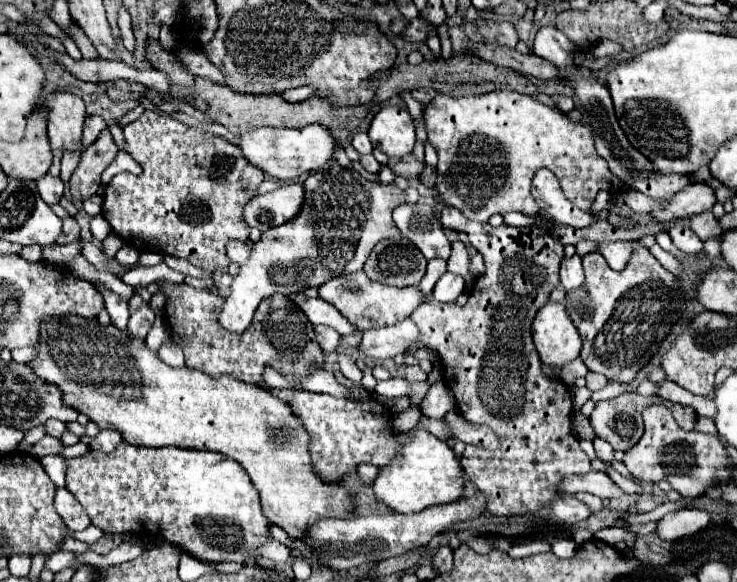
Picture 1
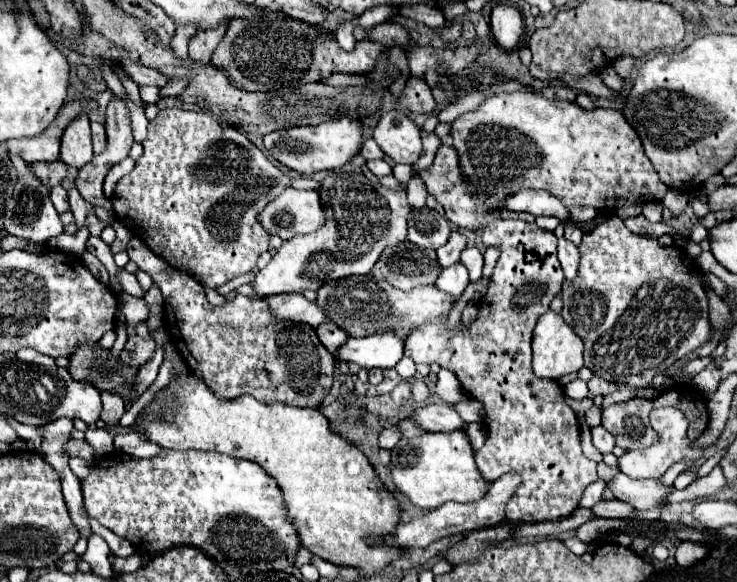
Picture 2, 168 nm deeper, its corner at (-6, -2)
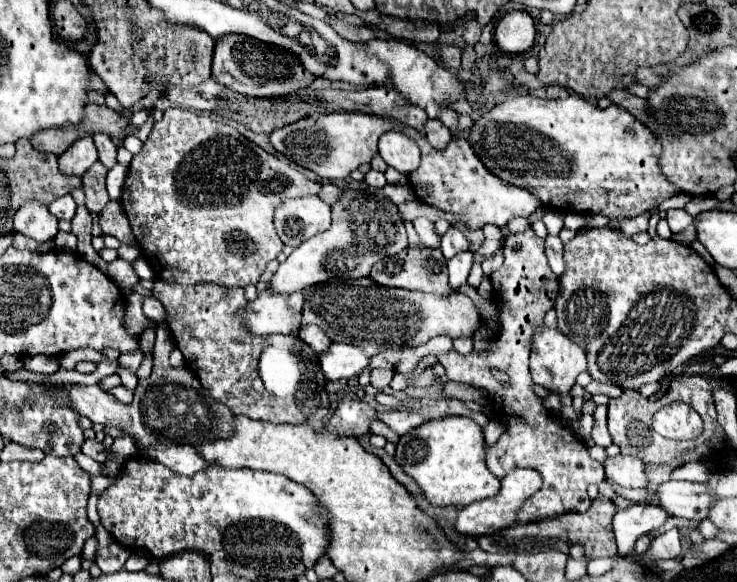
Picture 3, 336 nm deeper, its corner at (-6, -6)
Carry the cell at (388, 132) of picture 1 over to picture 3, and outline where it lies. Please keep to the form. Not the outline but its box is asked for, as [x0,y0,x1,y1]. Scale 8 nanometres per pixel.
[378,130,420,174]

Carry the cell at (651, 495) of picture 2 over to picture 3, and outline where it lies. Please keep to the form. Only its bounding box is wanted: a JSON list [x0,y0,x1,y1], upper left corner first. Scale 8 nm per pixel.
[656,480,714,520]

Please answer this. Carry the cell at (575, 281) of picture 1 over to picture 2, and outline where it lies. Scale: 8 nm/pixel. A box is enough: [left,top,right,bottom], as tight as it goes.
[558,238,580,280]

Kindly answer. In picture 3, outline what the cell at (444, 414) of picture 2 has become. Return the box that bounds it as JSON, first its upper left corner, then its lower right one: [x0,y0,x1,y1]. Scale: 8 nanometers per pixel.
[380,410,428,434]

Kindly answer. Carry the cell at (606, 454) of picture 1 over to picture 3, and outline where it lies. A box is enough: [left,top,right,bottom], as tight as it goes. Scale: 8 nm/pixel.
[592,406,612,448]

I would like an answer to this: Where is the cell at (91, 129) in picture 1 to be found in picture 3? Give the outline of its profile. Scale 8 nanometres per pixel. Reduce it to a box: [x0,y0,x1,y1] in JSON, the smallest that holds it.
[92,134,116,168]

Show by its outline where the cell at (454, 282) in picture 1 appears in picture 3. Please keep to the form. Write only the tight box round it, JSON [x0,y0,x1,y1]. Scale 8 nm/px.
[448,252,474,292]

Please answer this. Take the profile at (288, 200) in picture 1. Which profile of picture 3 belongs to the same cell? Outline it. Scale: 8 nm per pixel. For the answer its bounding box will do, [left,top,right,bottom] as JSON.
[274,196,330,248]

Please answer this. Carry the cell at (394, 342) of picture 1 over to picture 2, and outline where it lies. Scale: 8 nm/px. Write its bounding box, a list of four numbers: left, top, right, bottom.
[334,332,404,368]

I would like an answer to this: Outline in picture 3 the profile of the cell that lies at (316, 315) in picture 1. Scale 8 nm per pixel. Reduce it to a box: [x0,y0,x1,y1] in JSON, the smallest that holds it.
[248,292,302,336]

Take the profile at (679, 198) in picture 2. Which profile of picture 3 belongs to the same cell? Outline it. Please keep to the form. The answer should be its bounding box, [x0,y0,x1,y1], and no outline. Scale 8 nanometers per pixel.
[666,208,694,234]

